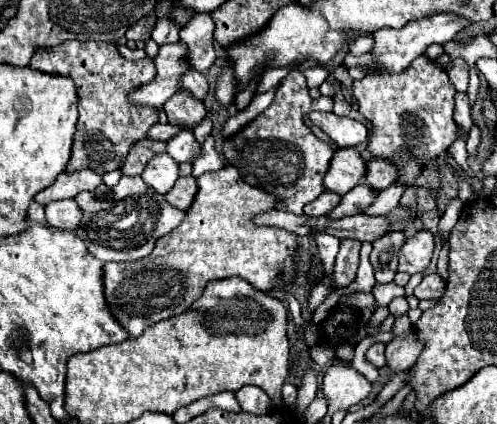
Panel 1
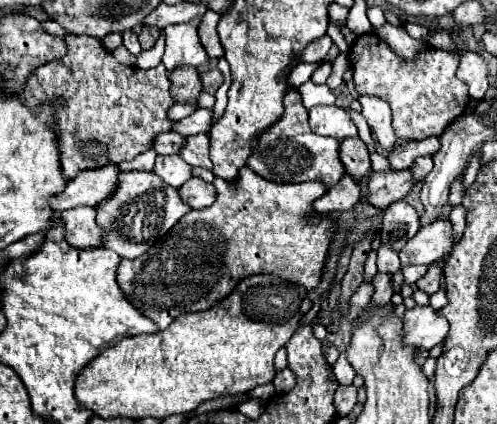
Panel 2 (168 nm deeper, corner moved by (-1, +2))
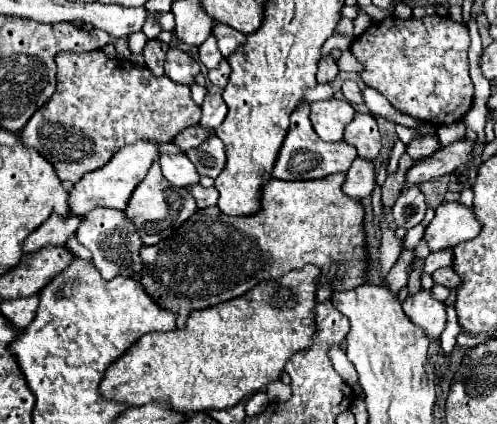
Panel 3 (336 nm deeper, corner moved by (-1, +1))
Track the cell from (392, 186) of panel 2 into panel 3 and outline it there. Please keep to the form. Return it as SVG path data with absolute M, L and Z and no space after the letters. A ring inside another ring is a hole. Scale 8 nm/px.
M462 138L458 142L452 142L450 146L440 148L436 154L432 154L430 158L424 158L420 164L408 170L404 188L454 172L456 168L460 168L470 160L474 148L476 148L476 140L468 140L468 138Z

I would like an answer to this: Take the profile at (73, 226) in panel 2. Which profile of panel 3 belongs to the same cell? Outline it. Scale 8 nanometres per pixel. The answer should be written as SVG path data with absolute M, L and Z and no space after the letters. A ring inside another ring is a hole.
M96 208L96 210L88 212L76 232L76 238L82 246L86 246L92 252L92 262L94 262L96 270L102 274L102 278L106 278L106 280L110 280L118 274L134 276L146 266L140 258L140 248L144 244L138 238L134 222L130 222L130 218L126 218L124 212L108 210L108 208Z

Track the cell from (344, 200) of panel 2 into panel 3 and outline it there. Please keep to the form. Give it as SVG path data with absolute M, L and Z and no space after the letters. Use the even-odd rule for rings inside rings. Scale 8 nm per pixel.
M356 158L346 174L346 182L342 186L342 190L346 194L350 194L352 198L366 198L372 194L376 186L376 170L374 170L374 162L366 160L366 158Z

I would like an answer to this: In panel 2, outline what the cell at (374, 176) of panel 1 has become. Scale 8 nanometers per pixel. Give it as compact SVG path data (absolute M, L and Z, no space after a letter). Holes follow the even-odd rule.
M426 137L424 141L410 141L406 145L396 145L388 155L392 171L410 169L414 159L420 155L434 155L438 153L438 137Z

